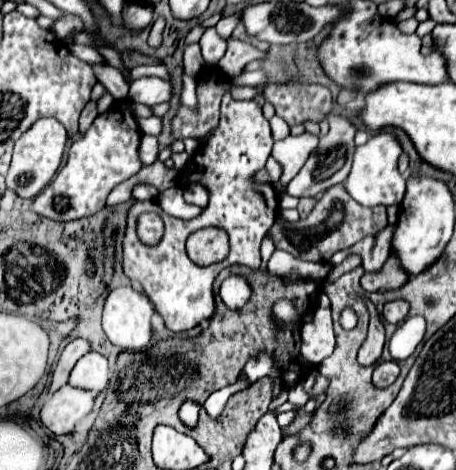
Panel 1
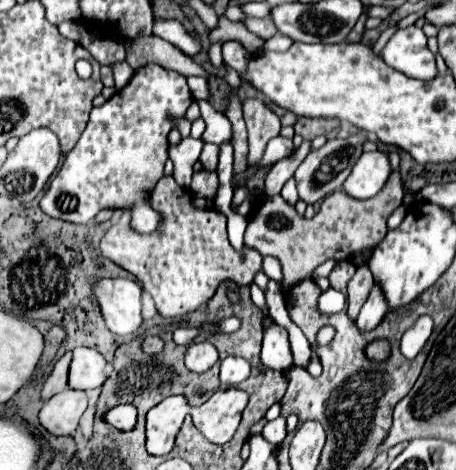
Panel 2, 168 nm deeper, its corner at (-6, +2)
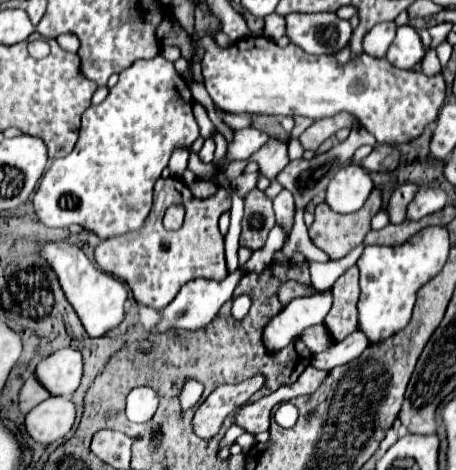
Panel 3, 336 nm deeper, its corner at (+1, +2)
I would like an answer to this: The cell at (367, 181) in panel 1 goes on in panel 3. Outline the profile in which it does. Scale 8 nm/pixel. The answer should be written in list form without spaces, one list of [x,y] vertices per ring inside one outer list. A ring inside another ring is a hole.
[[[357,163],[345,165],[329,183],[325,201],[337,213],[355,213],[363,207],[373,189],[369,171]]]

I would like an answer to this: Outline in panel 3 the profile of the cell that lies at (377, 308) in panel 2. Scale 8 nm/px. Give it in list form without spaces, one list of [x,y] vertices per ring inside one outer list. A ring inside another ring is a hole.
[[[355,329],[349,337],[345,337],[343,341],[337,341],[329,347],[329,351],[325,353],[319,353],[319,355],[313,355],[313,361],[311,365],[315,369],[333,369],[337,365],[343,365],[343,363],[349,363],[353,359],[357,359],[363,349],[369,345],[369,339],[365,337],[365,333],[361,333],[361,329]]]

